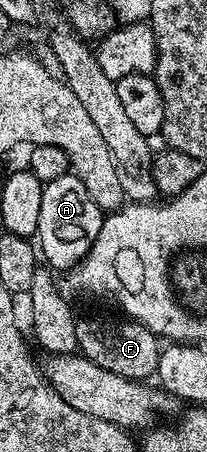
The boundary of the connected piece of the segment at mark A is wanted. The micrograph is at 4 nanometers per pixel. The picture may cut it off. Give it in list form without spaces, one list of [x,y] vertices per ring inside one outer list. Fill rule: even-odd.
[[[69,174],[62,178],[54,178],[54,182],[45,184],[35,239],[38,241],[39,255],[43,261],[45,258],[47,267],[52,270],[75,269],[90,250],[94,238],[98,238],[98,230],[104,217],[105,213],[101,212],[99,206],[90,198],[86,186],[82,186],[77,176]]]

